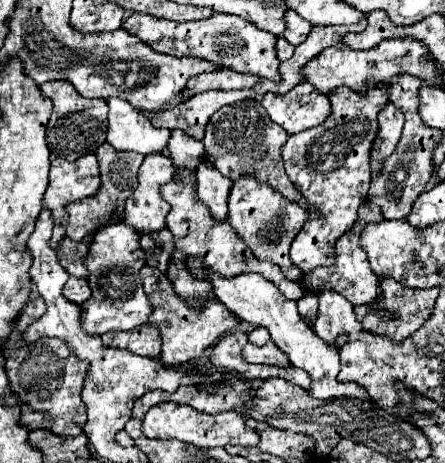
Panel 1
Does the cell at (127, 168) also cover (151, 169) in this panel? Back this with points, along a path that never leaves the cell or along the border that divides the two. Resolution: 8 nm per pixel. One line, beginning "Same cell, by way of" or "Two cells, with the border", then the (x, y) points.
Two cells, with the border (124, 222), (124, 204), (126, 204), (127, 199), (138, 187), (138, 172), (143, 164), (144, 156)

